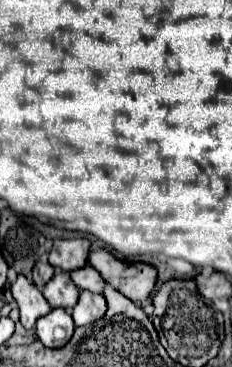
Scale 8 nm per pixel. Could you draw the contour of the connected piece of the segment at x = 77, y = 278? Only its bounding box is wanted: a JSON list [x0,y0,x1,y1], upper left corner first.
[70,264,106,294]

